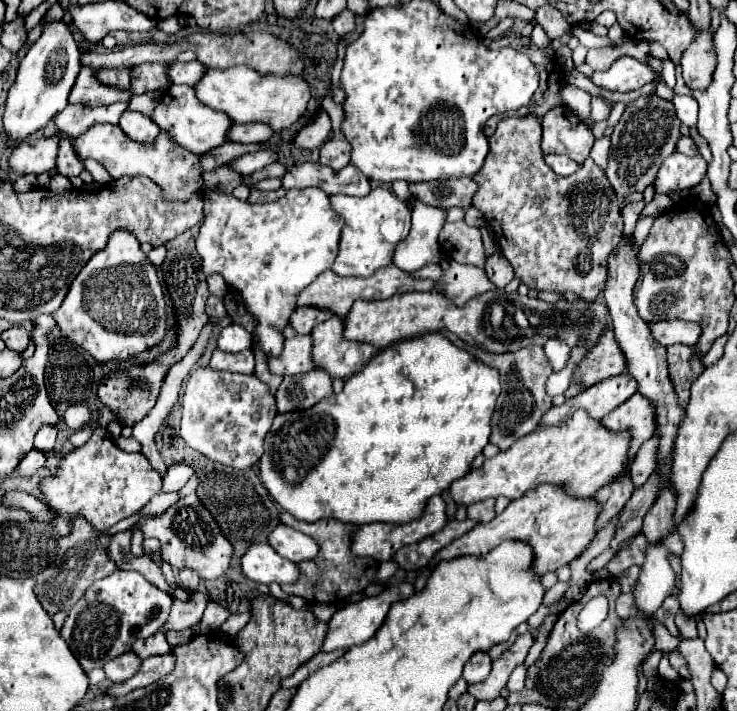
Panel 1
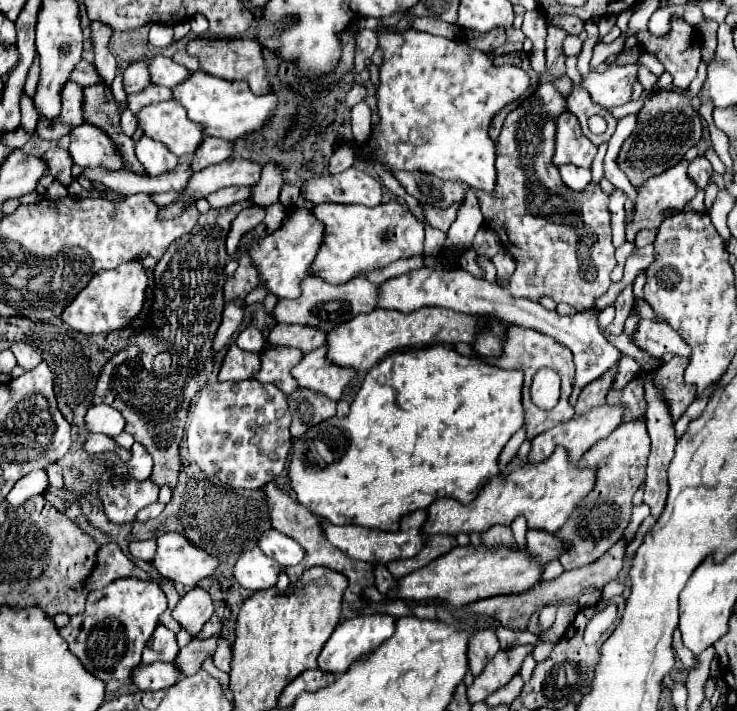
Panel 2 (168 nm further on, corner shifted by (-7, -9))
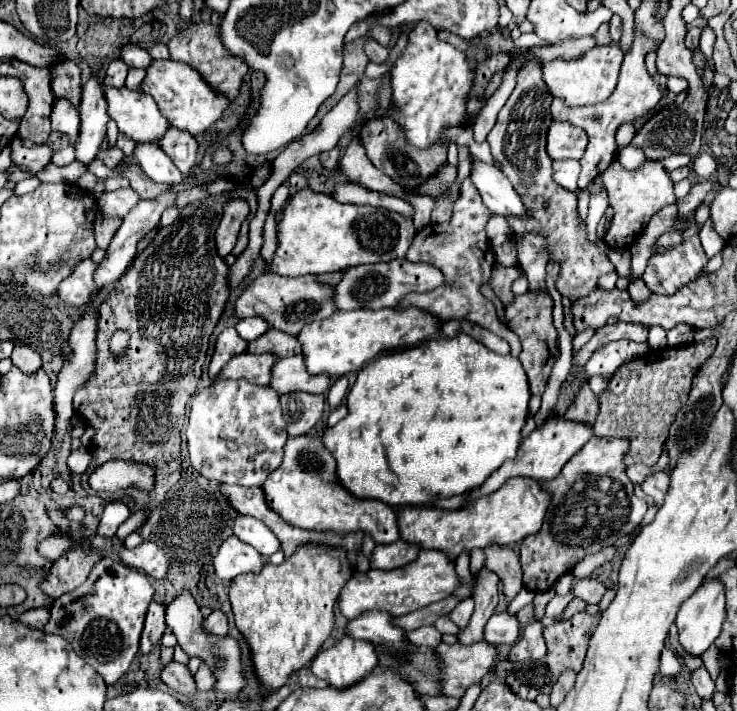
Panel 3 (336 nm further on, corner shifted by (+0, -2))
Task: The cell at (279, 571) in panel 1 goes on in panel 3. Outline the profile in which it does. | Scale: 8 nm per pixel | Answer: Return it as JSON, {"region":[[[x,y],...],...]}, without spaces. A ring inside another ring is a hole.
{"region":[[[236,536],[222,542],[216,558],[214,558],[216,576],[222,580],[234,580],[240,574],[254,572],[258,574],[264,568],[264,558],[252,546],[240,542]]]}

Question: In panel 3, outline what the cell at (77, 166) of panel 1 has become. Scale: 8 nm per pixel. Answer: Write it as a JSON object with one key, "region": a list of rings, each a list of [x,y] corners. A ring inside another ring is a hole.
{"region":[[[18,138],[10,142],[12,148],[12,162],[20,166],[22,170],[28,170],[32,174],[42,172],[50,162],[52,162],[52,150],[46,144],[40,146],[24,146]]]}

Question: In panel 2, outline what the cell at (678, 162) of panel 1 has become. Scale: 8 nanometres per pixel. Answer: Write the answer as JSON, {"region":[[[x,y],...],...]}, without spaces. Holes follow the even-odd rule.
{"region":[[[679,161],[679,165],[667,169],[667,173],[661,173],[661,175],[655,175],[651,179],[647,179],[639,191],[637,191],[637,199],[635,199],[635,217],[633,221],[625,227],[625,233],[627,233],[627,241],[635,241],[635,235],[641,231],[641,229],[657,229],[661,223],[659,223],[659,215],[663,215],[665,211],[683,211],[685,205],[695,197],[695,193],[699,191],[697,185],[689,179],[687,175],[687,161]]]}

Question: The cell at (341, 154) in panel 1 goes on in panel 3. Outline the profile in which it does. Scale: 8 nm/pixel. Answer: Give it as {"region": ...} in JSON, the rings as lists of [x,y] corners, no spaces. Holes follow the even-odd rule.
{"region":[[[332,148],[332,150],[320,154],[320,162],[322,162],[322,166],[328,168],[328,170],[334,170],[334,168],[338,166],[338,160],[340,160],[340,150],[338,150],[338,148]]]}

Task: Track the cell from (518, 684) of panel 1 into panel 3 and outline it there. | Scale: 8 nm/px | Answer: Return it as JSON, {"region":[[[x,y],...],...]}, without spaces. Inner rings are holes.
{"region":[[[570,594],[570,596],[554,596],[550,602],[548,602],[548,606],[546,606],[546,616],[550,616],[550,618],[554,618],[554,616],[558,616],[562,610],[564,610],[564,606],[570,602],[574,598],[574,594]]]}

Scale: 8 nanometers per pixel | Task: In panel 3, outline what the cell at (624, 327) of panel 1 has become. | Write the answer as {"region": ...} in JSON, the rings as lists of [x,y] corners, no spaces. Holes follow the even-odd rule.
{"region":[[[658,470],[658,472],[650,474],[650,476],[642,482],[642,490],[644,490],[644,494],[652,496],[652,498],[654,498],[654,502],[660,506],[660,502],[664,502],[664,496],[666,496],[668,482],[670,482],[668,472]]]}

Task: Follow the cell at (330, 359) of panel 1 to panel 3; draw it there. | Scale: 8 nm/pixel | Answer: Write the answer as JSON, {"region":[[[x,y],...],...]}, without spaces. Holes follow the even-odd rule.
{"region":[[[288,356],[280,358],[276,366],[272,368],[272,382],[270,386],[278,394],[288,394],[288,392],[308,392],[308,394],[324,394],[330,386],[330,376],[328,374],[308,374],[304,356]]]}

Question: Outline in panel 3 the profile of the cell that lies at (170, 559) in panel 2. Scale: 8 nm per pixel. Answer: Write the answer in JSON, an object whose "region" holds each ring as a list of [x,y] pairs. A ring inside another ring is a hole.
{"region":[[[142,542],[140,546],[128,550],[120,550],[120,560],[124,560],[126,566],[132,566],[136,570],[144,570],[152,578],[166,578],[170,570],[168,556],[154,544],[154,542]]]}

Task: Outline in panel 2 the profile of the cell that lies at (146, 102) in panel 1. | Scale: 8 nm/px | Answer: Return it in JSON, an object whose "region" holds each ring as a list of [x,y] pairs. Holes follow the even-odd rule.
{"region":[[[129,109],[122,114],[120,123],[123,133],[132,137],[137,130],[137,118]]]}

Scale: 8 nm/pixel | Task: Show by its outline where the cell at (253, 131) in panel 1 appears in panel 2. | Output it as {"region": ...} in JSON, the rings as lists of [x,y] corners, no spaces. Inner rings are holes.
{"region":[[[205,137],[205,141],[201,141],[199,149],[193,153],[191,171],[199,171],[199,169],[205,169],[209,165],[221,163],[221,161],[229,159],[231,153],[233,153],[231,141],[217,139],[217,137]]]}

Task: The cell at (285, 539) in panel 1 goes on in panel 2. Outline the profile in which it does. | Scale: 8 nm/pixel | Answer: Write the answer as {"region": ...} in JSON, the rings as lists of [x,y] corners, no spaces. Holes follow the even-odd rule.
{"region":[[[267,529],[267,533],[259,537],[259,547],[267,557],[273,557],[281,567],[297,565],[305,557],[305,549],[301,549],[291,537],[275,529]]]}

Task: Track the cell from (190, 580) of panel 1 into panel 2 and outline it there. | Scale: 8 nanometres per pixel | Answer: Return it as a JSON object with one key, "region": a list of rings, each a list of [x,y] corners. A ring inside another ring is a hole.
{"region":[[[193,587],[191,591],[187,591],[173,609],[173,619],[179,621],[179,625],[191,637],[199,635],[201,627],[205,625],[205,621],[209,621],[211,615],[213,615],[211,597],[201,587]]]}

